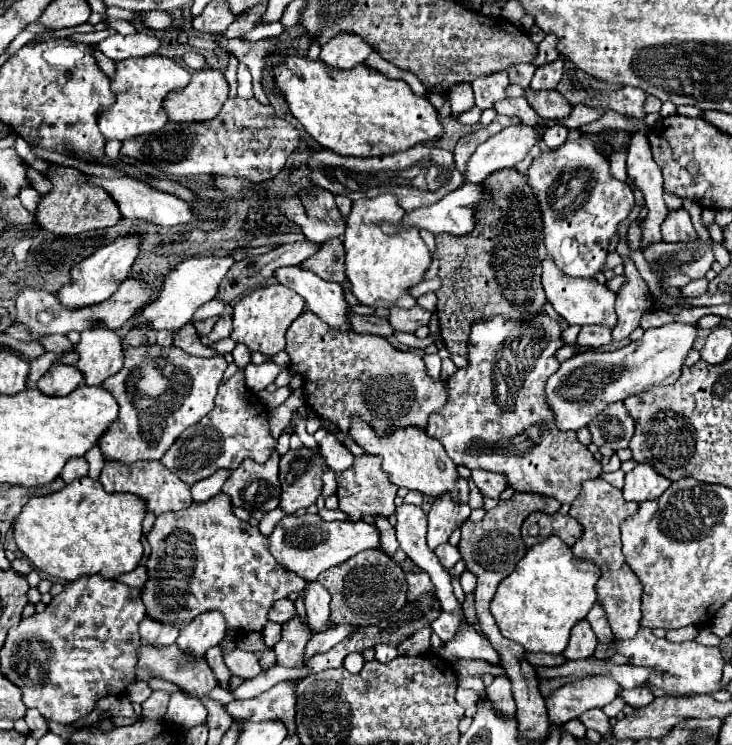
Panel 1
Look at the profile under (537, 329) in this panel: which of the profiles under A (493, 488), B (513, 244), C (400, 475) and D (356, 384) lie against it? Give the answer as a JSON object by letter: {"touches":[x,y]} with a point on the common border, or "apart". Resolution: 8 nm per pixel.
{"A":{"touches":[493,472]},"B":{"touches":[492,318]},"C":{"touches":[442,445]},"D":{"touches":[443,407]}}

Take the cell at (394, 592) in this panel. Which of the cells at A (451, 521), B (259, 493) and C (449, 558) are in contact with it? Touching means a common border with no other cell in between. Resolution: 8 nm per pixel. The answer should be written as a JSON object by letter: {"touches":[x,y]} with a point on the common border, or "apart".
{"A":"apart","B":"apart","C":"apart"}

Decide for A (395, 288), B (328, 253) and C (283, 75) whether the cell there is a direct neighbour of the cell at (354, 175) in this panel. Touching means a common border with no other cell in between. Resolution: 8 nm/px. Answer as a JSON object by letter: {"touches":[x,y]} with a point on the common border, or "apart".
{"A":{"touches":[384,193]},"B":"apart","C":{"touches":[369,156]}}

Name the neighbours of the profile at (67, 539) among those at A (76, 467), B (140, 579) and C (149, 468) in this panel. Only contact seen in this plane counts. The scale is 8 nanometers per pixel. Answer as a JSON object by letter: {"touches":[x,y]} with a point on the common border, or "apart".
{"A":{"touches":[77,479]},"B":{"touches":[127,572]},"C":{"touches":[123,492]}}

